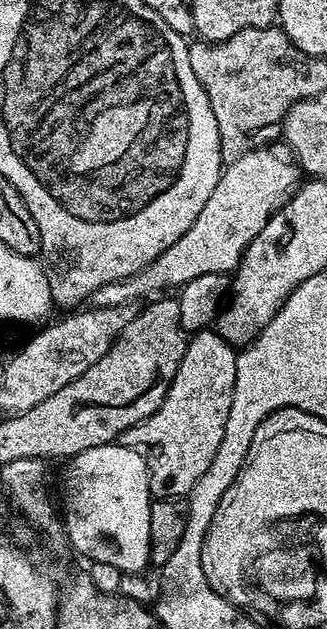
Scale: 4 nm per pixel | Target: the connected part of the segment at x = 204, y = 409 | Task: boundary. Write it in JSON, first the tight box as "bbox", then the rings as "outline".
{"bbox":[120,330,238,500],"outline":[[[203,330],[195,332],[187,339],[186,349],[184,350],[184,358],[180,358],[180,366],[176,370],[176,378],[172,378],[168,394],[164,398],[164,402],[155,412],[148,418],[144,418],[136,426],[129,428],[120,438],[120,442],[126,448],[136,450],[144,458],[146,469],[150,472],[150,494],[151,497],[168,500],[171,498],[189,497],[192,486],[196,486],[196,482],[200,482],[200,474],[204,474],[204,470],[208,470],[208,465],[212,462],[212,457],[216,454],[216,450],[220,450],[220,442],[224,438],[224,426],[228,426],[228,410],[232,410],[232,394],[236,386],[236,362],[238,361],[238,352],[235,345],[229,344],[223,336],[218,335],[214,330]]]}

